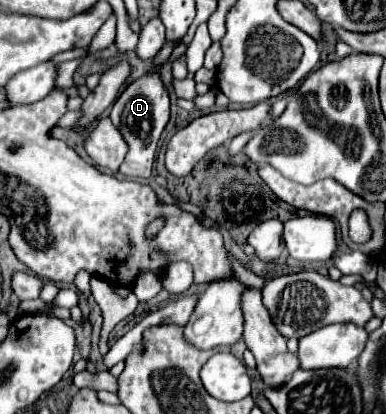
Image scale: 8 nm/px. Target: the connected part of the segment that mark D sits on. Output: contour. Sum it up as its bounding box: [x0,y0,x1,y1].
[110,71,170,177]

